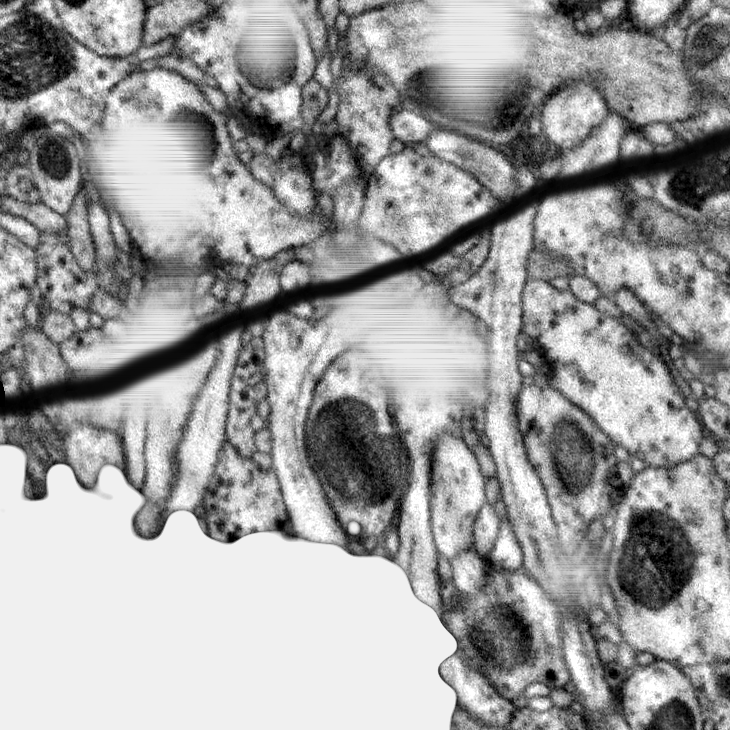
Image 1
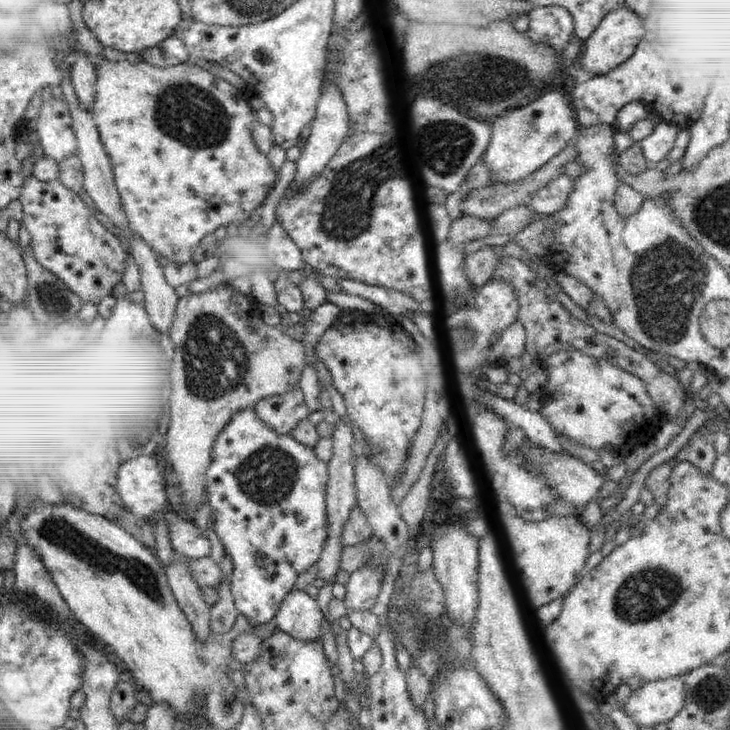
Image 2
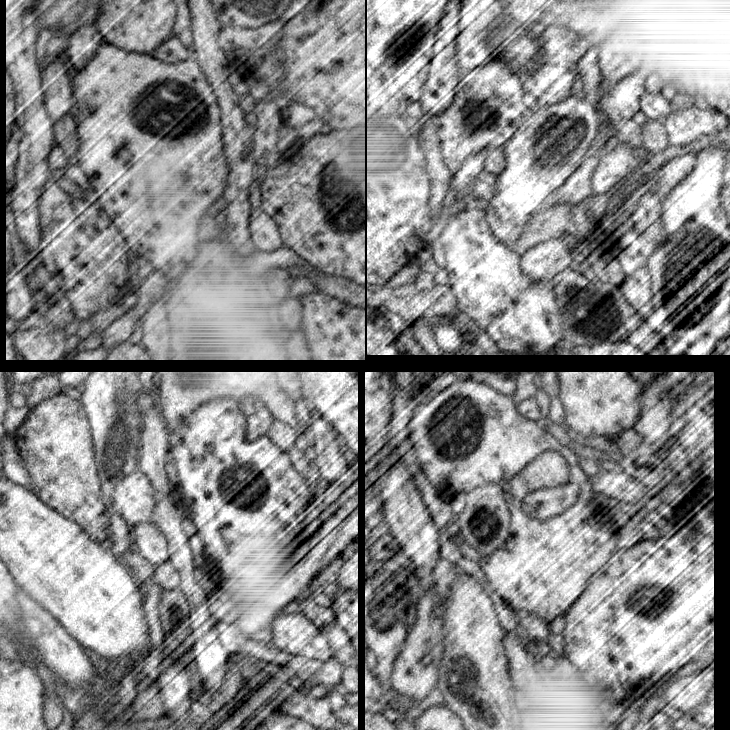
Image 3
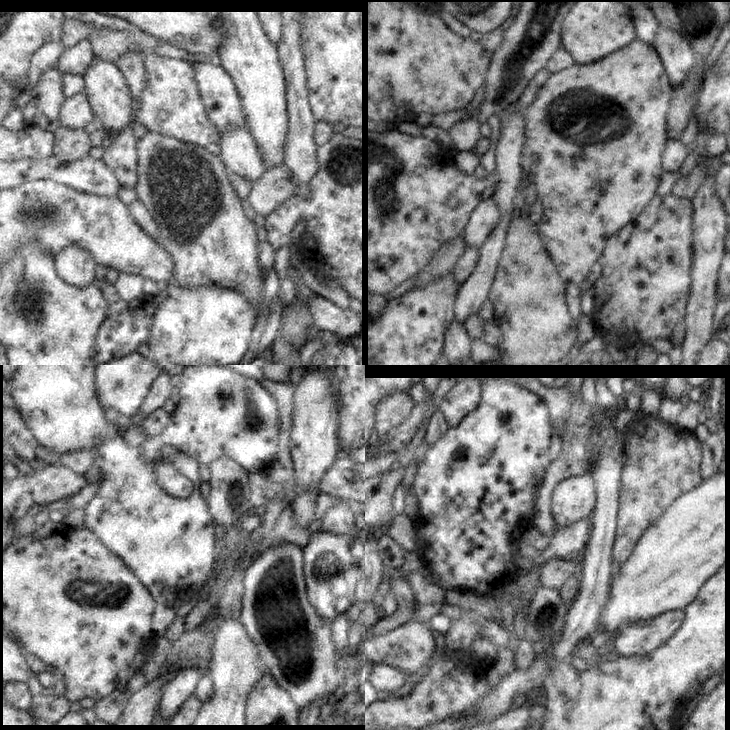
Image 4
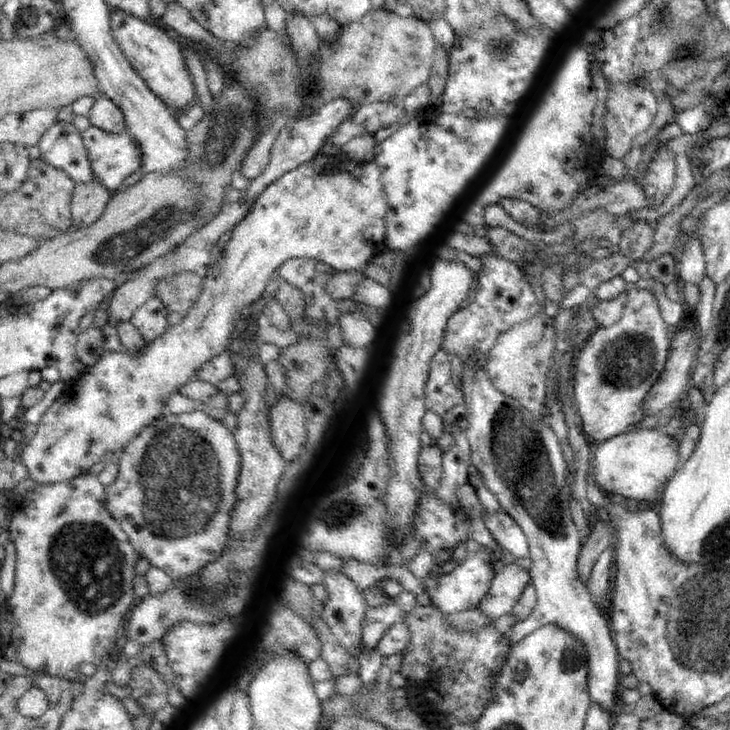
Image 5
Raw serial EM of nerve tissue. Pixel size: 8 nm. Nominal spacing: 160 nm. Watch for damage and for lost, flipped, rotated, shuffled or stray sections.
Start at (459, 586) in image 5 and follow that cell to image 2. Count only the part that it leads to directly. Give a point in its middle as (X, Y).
(300, 617)

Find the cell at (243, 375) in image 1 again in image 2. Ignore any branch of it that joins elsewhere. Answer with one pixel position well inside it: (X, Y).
(283, 412)

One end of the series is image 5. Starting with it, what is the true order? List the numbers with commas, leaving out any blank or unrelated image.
5, 1, 2, 3, 4

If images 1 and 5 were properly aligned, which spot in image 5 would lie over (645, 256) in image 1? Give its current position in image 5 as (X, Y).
(86, 288)

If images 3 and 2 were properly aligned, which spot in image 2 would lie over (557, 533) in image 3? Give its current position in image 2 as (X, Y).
(548, 534)

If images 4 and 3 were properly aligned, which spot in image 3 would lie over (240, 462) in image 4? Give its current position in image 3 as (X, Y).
(476, 474)

